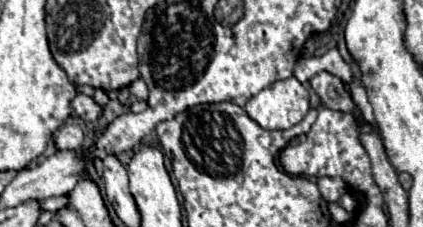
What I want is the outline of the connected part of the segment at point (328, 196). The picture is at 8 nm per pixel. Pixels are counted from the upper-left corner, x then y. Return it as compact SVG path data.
M320 177L316 183L318 183L318 189L320 189L322 197L330 203L338 201L348 191L344 179L338 179L338 177Z

